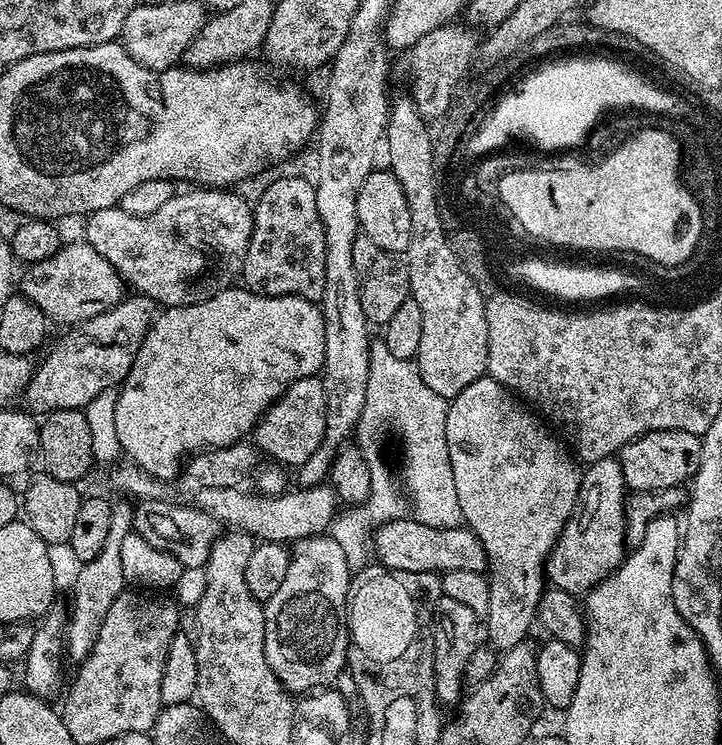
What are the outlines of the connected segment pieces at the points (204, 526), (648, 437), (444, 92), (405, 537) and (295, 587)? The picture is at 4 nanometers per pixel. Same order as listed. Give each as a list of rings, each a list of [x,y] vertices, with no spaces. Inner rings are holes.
[[[168,498],[139,501],[132,510],[132,527],[135,535],[146,538],[150,546],[178,558],[184,568],[203,568],[213,542],[222,532],[220,521],[197,508],[195,503],[171,504]]]
[[[654,430],[631,440],[620,449],[618,459],[624,483],[632,492],[660,491],[664,487],[684,486],[698,470],[702,454],[702,439],[682,430]]]
[[[449,22],[438,30],[430,30],[430,34],[425,34],[414,42],[412,48],[407,49],[408,56],[408,80],[412,83],[410,98],[416,104],[416,109],[420,111],[425,121],[436,122],[444,115],[450,106],[456,89],[460,87],[468,67],[472,60],[478,56],[478,36],[471,27],[458,24],[460,22]]]
[[[393,518],[379,525],[374,532],[374,556],[380,559],[380,568],[389,572],[435,572],[474,570],[484,572],[486,557],[482,542],[471,528],[435,528],[414,518]]]
[[[321,534],[318,536],[306,536],[301,540],[295,541],[291,545],[290,555],[292,561],[286,570],[286,578],[282,581],[282,586],[278,586],[278,591],[274,594],[274,598],[270,598],[264,604],[264,621],[266,622],[266,638],[264,645],[266,646],[266,662],[270,662],[270,670],[274,670],[274,674],[282,682],[282,686],[287,688],[293,694],[307,694],[317,690],[327,689],[340,676],[340,671],[345,671],[348,662],[348,650],[350,647],[350,633],[348,630],[348,586],[350,583],[350,566],[346,562],[346,554],[342,550],[342,546],[338,546],[338,542],[334,542],[331,535]]]

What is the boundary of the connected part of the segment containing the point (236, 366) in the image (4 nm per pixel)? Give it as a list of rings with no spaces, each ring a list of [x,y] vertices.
[[[229,286],[222,289],[214,298],[206,298],[206,302],[198,302],[190,306],[178,306],[177,308],[164,308],[153,319],[148,328],[146,338],[134,358],[134,366],[124,383],[119,385],[116,397],[116,409],[114,410],[114,426],[116,437],[120,442],[120,449],[136,467],[141,468],[146,474],[150,474],[161,482],[169,482],[176,475],[181,475],[182,465],[186,457],[194,452],[202,452],[205,448],[221,448],[231,444],[241,443],[244,436],[253,431],[256,423],[260,421],[265,410],[271,406],[280,395],[284,393],[295,380],[301,380],[307,376],[317,375],[324,367],[324,351],[326,350],[326,334],[324,333],[324,319],[319,307],[311,300],[303,300],[297,296],[260,296],[256,292],[249,292],[243,286]]]

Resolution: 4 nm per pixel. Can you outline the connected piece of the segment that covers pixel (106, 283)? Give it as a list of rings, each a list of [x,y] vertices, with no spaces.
[[[86,242],[65,243],[50,258],[38,262],[24,280],[23,295],[33,300],[49,321],[75,326],[90,318],[98,318],[106,310],[119,304],[126,295],[123,277]]]

